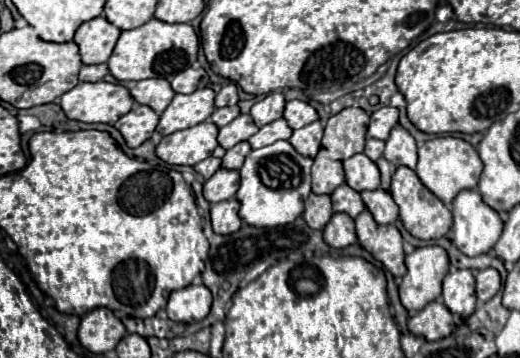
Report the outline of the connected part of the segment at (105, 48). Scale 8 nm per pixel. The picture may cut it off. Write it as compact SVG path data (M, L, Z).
M95 17L91 21L85 21L77 33L75 43L79 45L79 55L85 65L97 65L105 63L109 55L113 53L113 47L119 39L119 29L111 25L105 17Z

